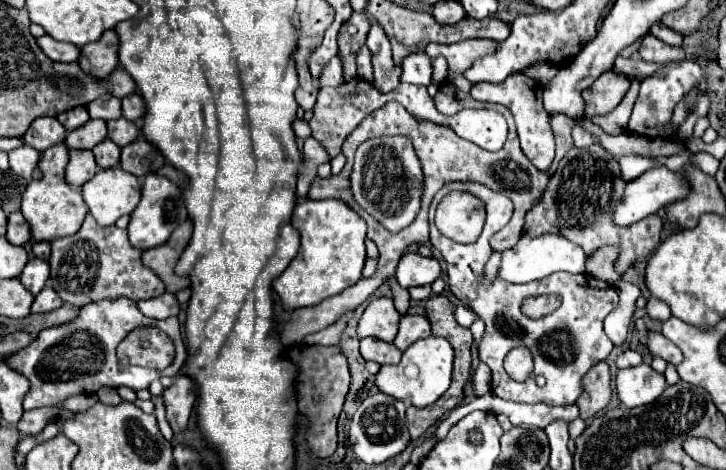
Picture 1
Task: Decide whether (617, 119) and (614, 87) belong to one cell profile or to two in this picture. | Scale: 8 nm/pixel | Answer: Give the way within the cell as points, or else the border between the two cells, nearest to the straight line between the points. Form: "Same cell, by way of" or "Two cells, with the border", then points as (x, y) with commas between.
Two cells, with the border (592, 119), (597, 115), (606, 115), (617, 107), (623, 100), (623, 97), (625, 97), (626, 92), (629, 92), (630, 80)

